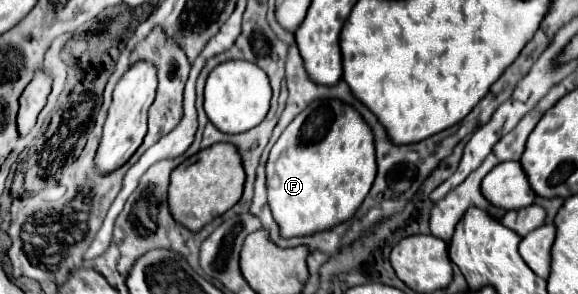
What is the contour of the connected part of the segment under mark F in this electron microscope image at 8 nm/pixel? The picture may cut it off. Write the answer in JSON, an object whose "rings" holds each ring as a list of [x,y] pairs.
{"rings":[[[316,99],[284,129],[280,139],[274,143],[266,163],[266,185],[268,203],[274,219],[278,221],[284,237],[310,235],[326,231],[340,221],[348,221],[362,205],[376,177],[374,137],[372,129],[362,121],[360,113],[338,99]]]}

